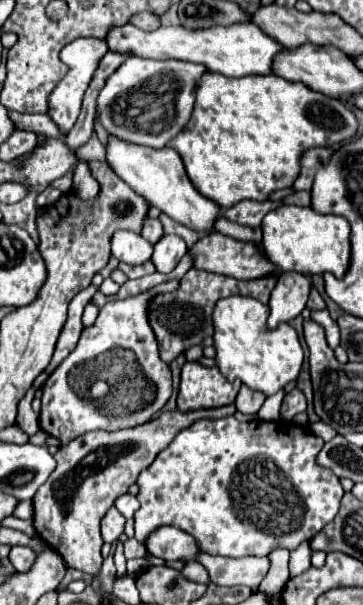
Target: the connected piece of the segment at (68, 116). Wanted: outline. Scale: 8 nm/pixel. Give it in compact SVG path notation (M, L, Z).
M93 38L73 40L71 44L67 44L63 48L63 60L69 64L69 74L51 92L51 96L49 96L49 110L47 110L51 120L59 126L61 134L67 134L73 128L73 124L75 124L75 120L79 116L79 110L81 110L81 100L83 100L83 94L85 94L85 88L89 86L89 80L93 78L93 72L97 70L99 60L105 56L105 52L107 52L105 40L93 40Z

